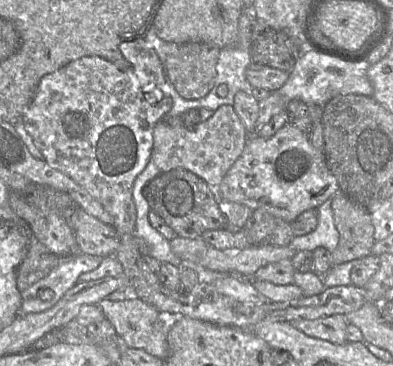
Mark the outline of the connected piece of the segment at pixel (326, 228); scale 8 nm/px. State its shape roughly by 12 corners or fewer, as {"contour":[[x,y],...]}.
{"contour":[[331,198],[317,211],[318,225],[309,234],[293,237],[289,247],[312,252],[337,248]]}

